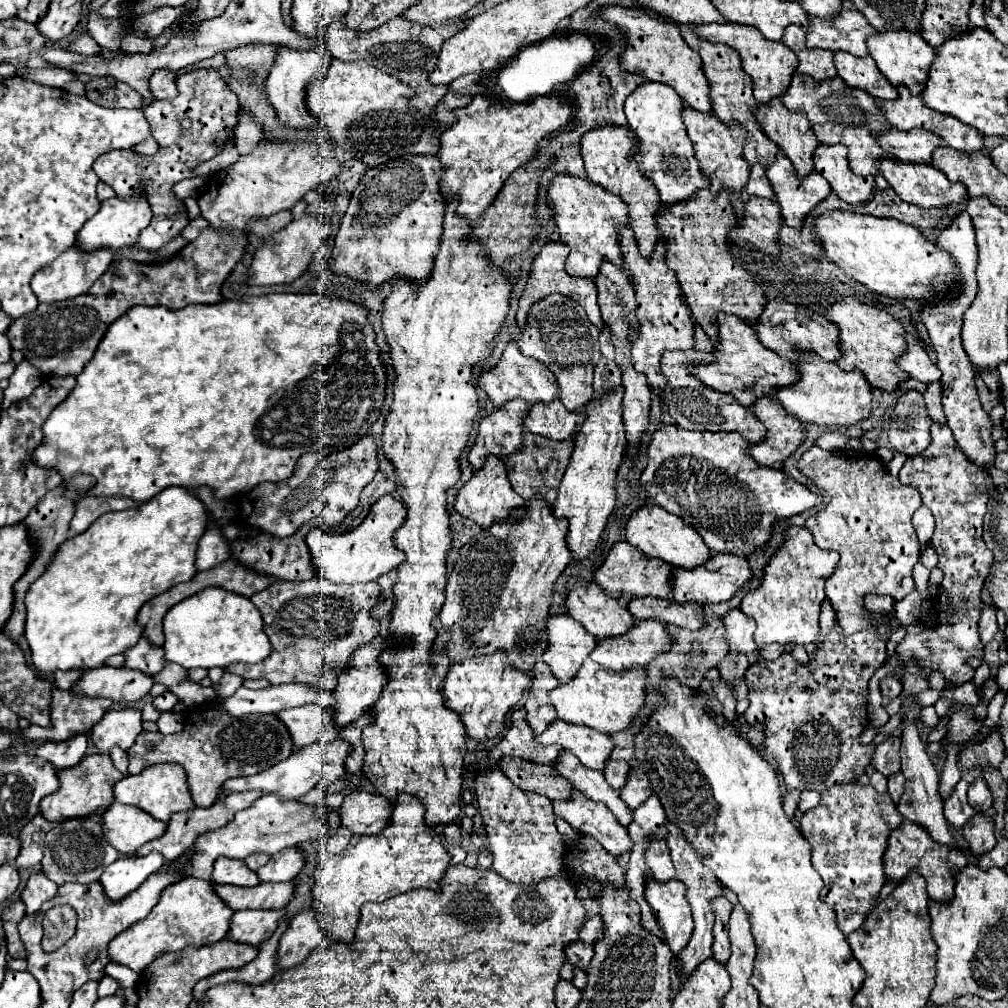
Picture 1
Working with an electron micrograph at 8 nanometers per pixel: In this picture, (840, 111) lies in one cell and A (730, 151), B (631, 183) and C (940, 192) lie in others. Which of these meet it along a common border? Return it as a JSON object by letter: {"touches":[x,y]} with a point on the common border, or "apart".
{"A":"apart","B":"apart","C":{"touches":[882,159]}}

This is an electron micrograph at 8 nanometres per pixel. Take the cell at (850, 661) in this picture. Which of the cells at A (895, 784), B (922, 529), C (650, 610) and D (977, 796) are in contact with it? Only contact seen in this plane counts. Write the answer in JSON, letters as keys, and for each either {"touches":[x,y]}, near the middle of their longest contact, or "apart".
{"A":"apart","B":"apart","C":"apart","D":"apart"}

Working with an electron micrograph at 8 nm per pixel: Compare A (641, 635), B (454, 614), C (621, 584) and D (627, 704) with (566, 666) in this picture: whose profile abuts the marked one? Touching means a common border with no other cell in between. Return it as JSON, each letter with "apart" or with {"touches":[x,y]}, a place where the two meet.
{"A":{"touches":[594,649]},"B":{"touches":[547,637]},"C":"apart","D":{"touches":[576,673]}}

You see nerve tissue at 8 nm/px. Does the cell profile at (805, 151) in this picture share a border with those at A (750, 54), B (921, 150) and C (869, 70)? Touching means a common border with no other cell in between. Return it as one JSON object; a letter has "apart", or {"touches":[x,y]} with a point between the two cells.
{"A":{"touches":[771,101]},"B":"apart","C":"apart"}

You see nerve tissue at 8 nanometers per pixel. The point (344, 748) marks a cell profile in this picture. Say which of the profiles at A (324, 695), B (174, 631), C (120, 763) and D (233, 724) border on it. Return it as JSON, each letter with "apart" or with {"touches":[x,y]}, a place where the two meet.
{"A":"apart","B":"apart","C":"apart","D":{"touches":[256,773]}}

